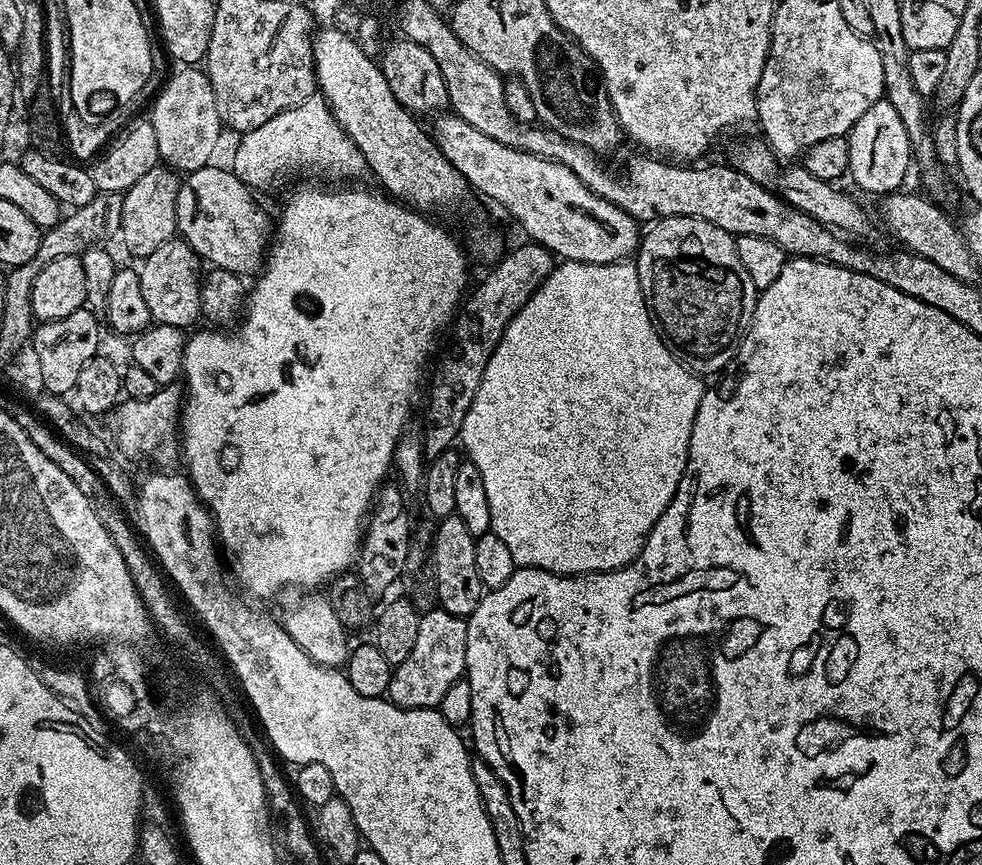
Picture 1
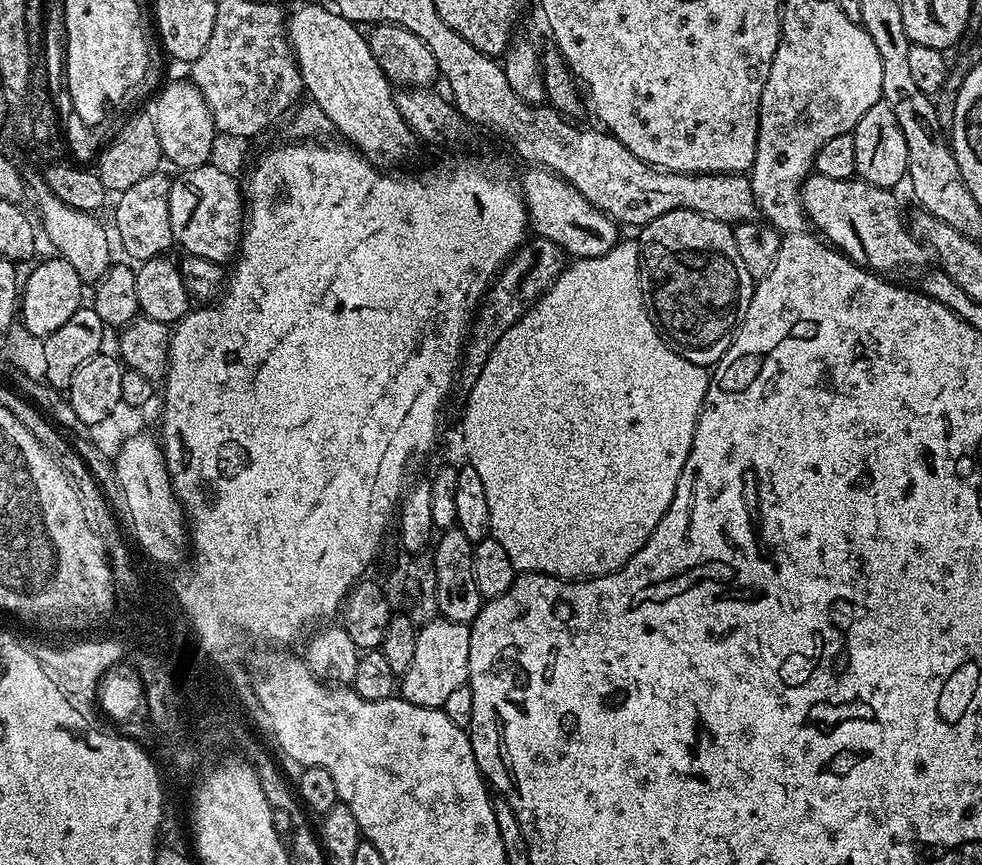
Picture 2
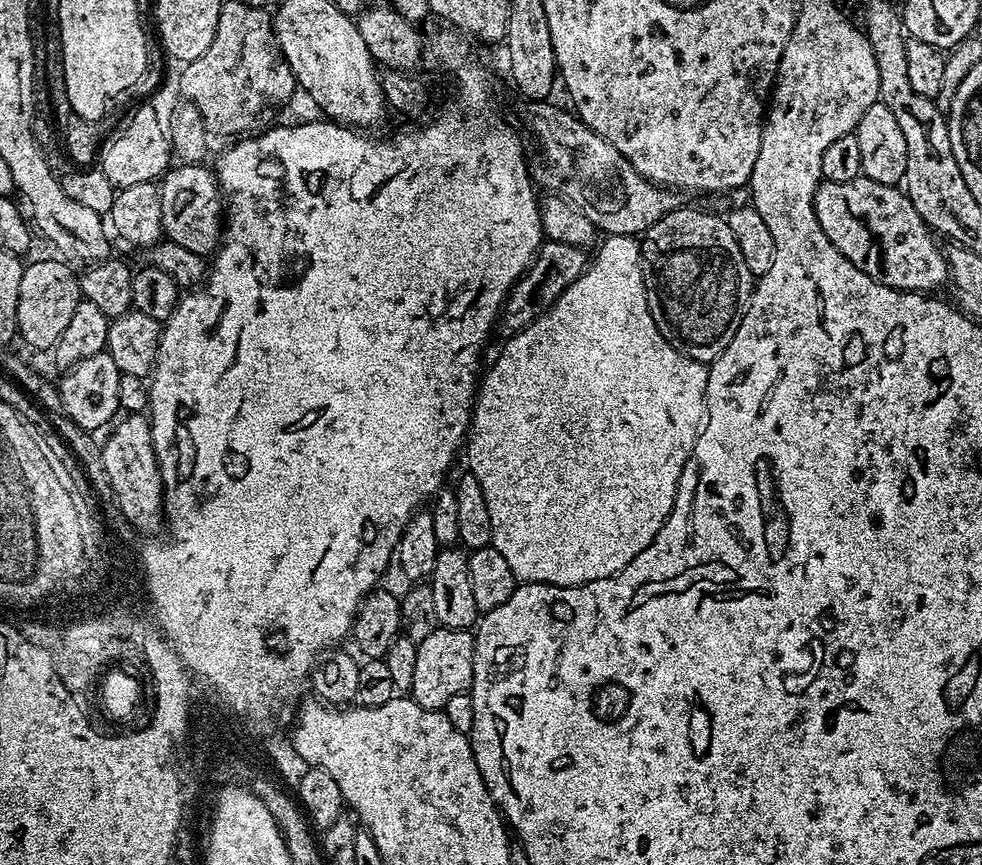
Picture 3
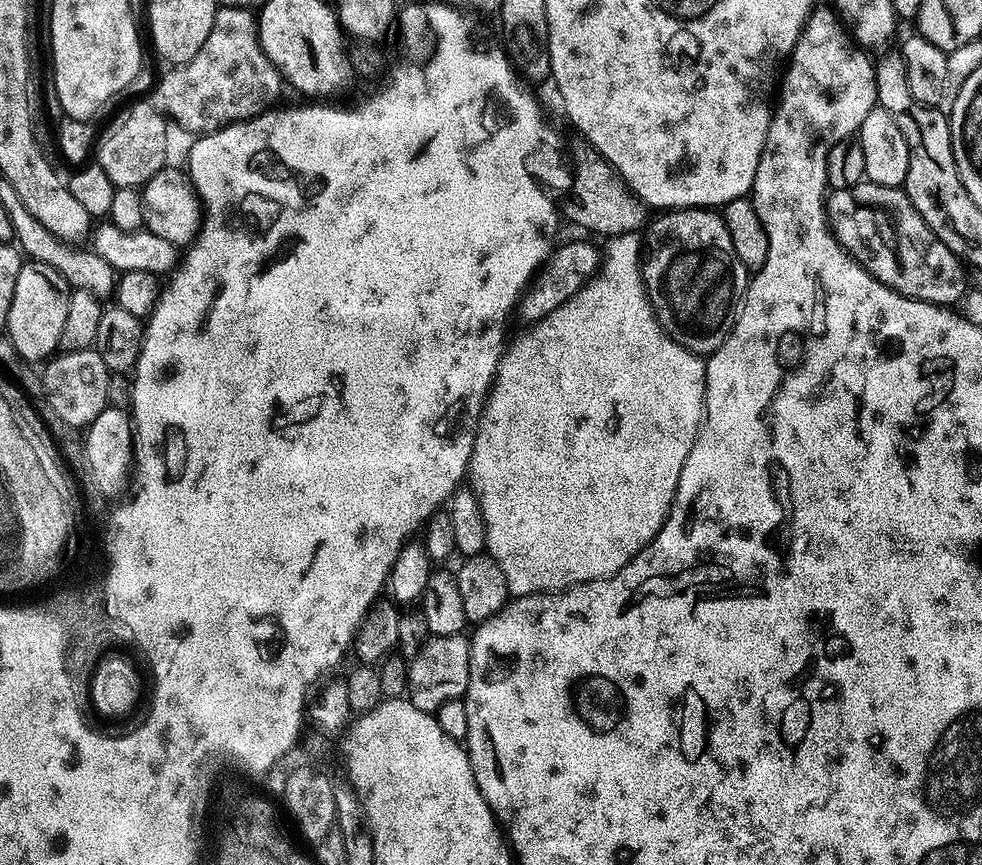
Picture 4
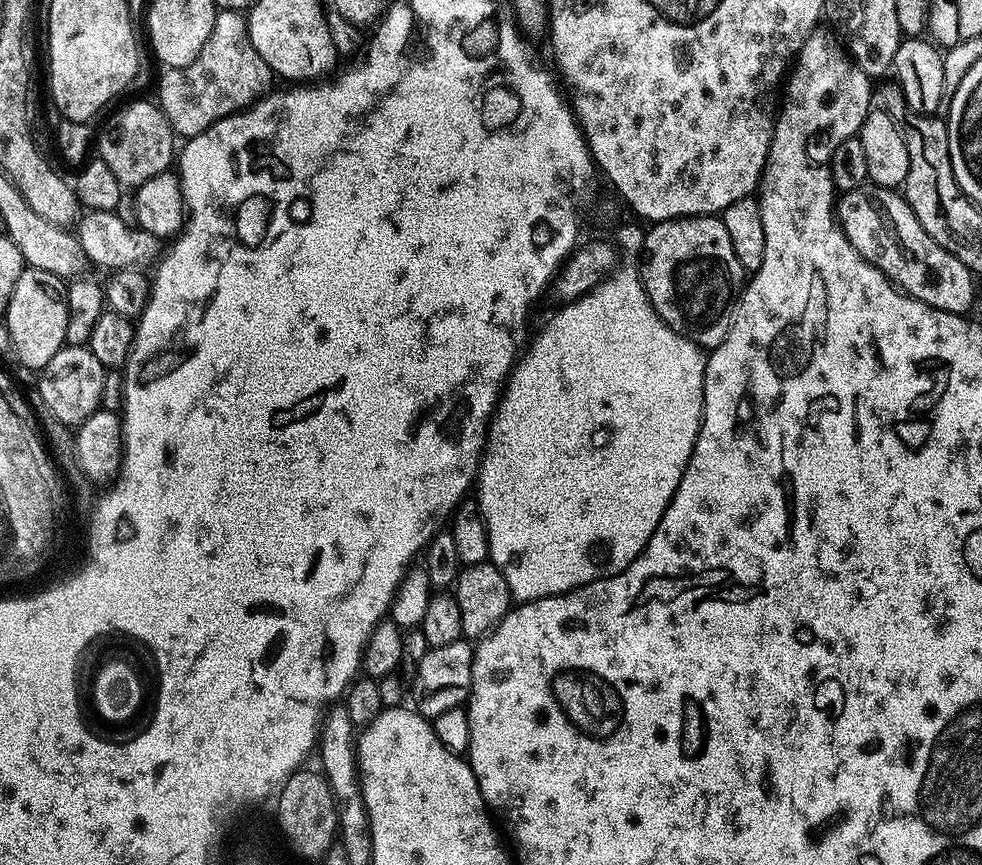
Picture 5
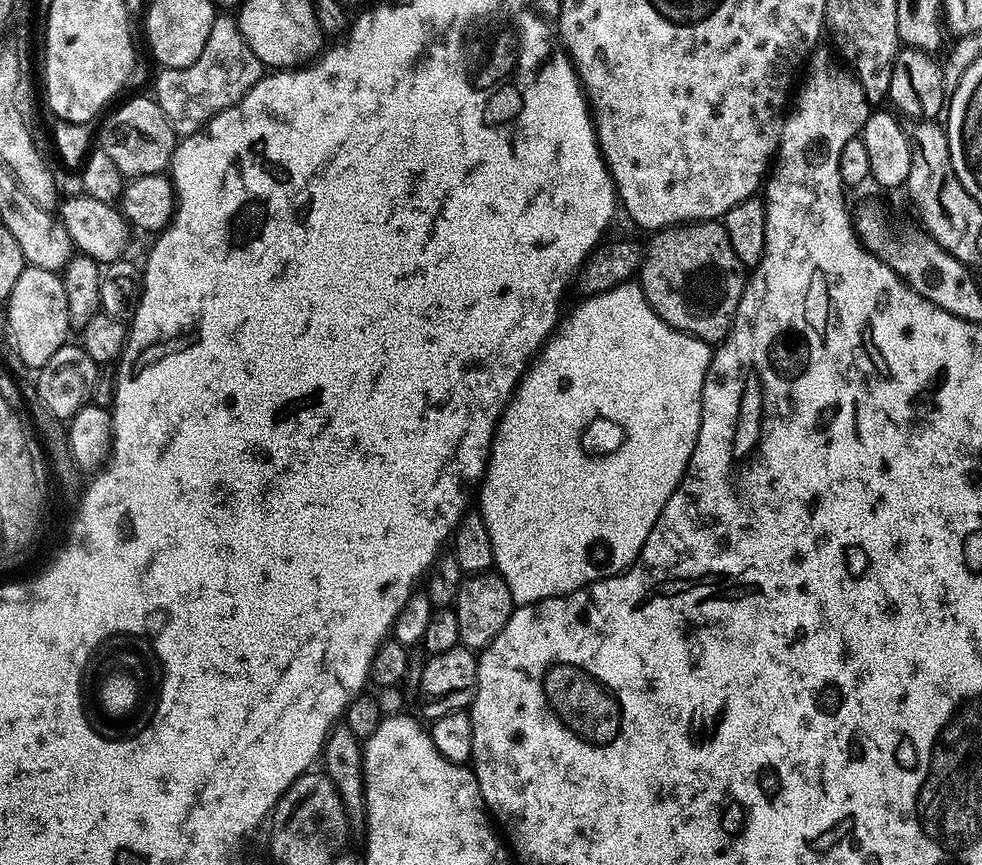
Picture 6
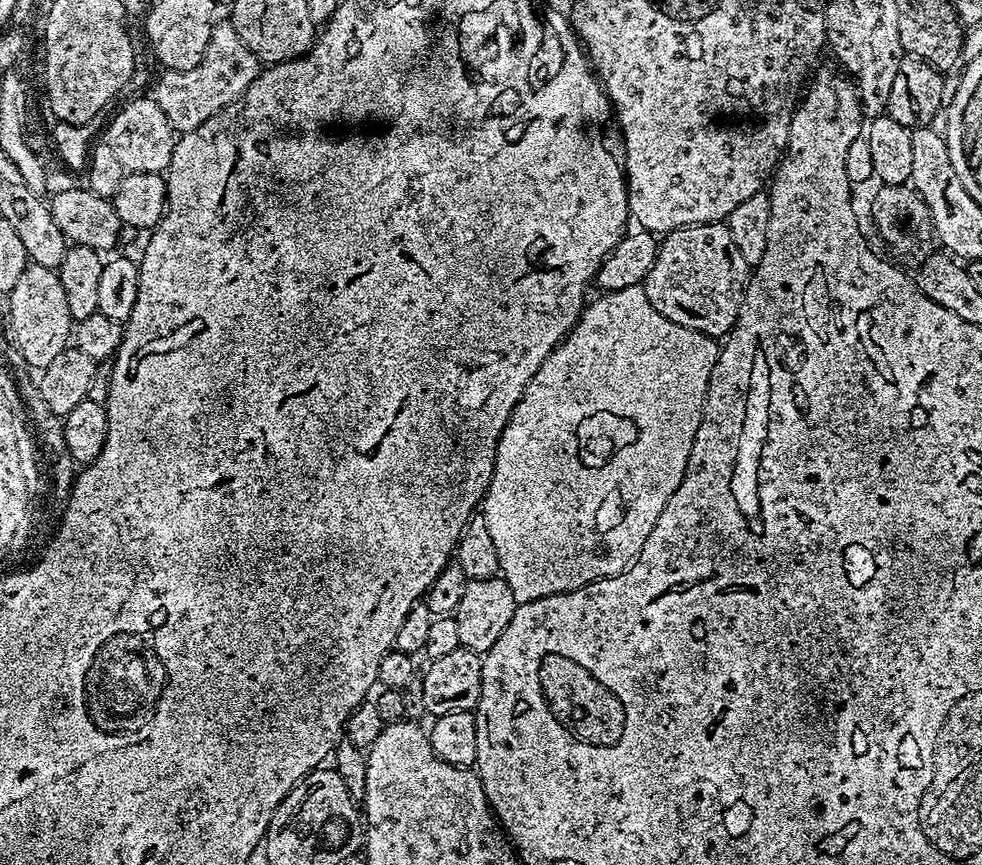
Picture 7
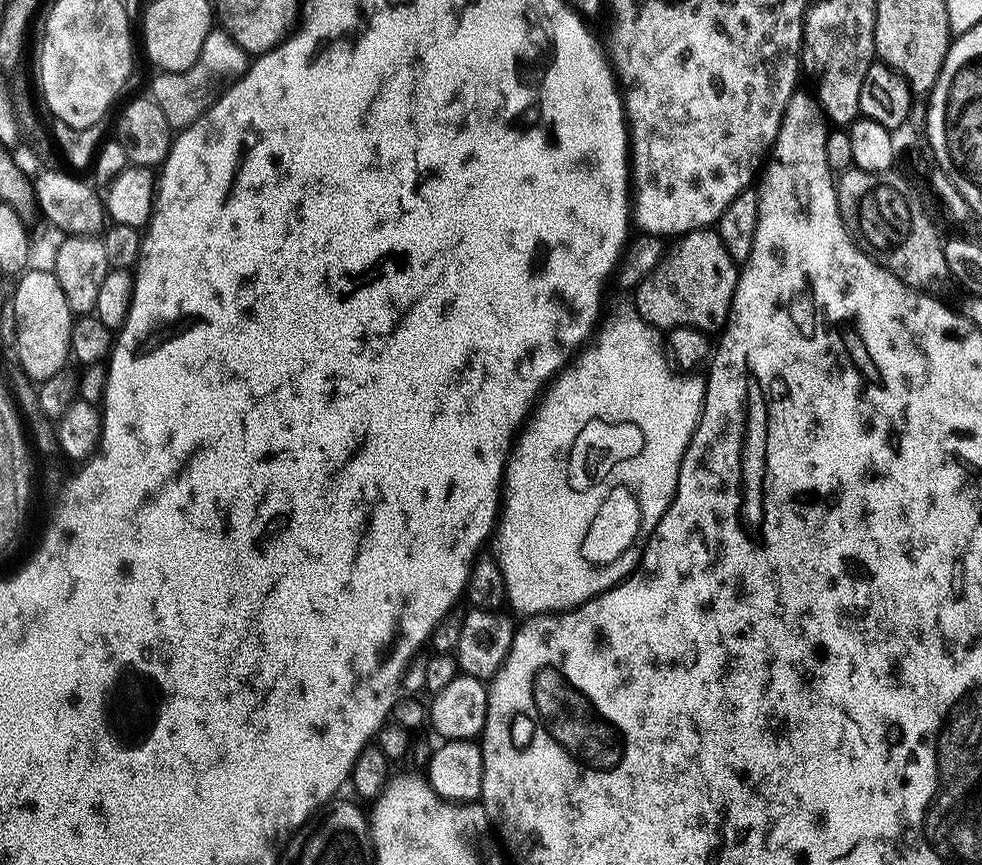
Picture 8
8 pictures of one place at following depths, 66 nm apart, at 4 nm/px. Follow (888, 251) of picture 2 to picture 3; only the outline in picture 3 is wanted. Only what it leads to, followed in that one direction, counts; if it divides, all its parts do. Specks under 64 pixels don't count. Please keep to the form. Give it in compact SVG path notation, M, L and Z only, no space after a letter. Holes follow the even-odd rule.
M861 174L848 182L824 180L816 188L812 205L816 207L816 217L826 238L830 238L832 245L872 280L891 288L899 288L901 292L925 294L935 293L935 288L949 283L950 273L945 249L936 245L937 237L924 223L918 210L914 210L907 191L890 184L874 182L869 176Z

